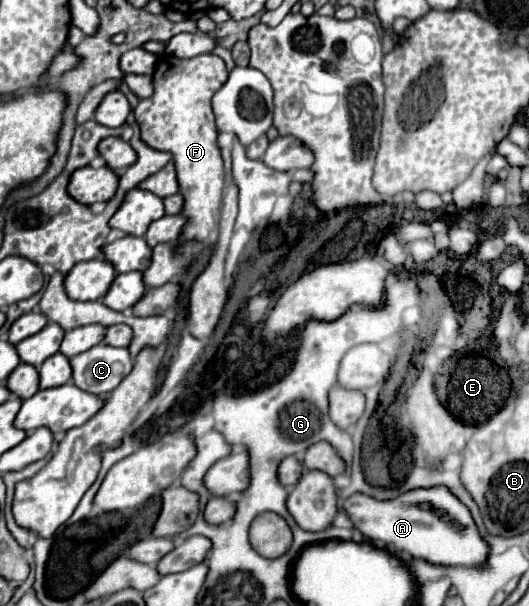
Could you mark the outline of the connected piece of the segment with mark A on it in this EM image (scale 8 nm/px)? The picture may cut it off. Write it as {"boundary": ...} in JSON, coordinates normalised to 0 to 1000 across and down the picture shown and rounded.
{"boundary":[[[813,802],[813,805],[783,805],[771,809],[741,825],[711,825],[696,815],[669,815],[650,828],[650,842],[669,861],[669,871],[681,875],[699,891],[722,891],[733,904],[749,908],[752,914],[775,917],[783,924],[805,924],[828,934],[919,934],[926,901],[907,884],[888,842],[843,805],[843,802]]]}

